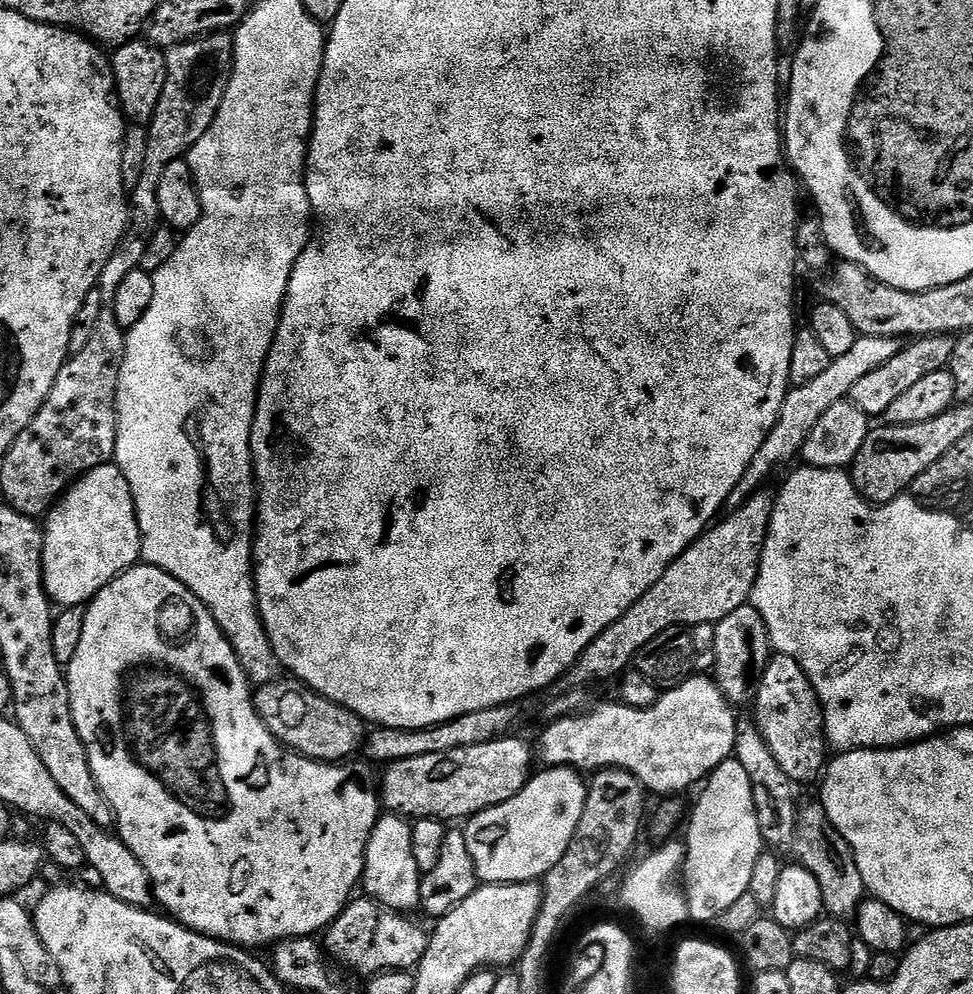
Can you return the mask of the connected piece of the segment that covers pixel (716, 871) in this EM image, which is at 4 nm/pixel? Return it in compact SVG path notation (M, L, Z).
M736 759L722 761L707 777L703 788L704 793L688 824L682 891L688 902L689 917L708 924L711 920L712 923L719 921L721 914L748 892L750 874L754 874L754 862L760 857L762 841L750 778Z

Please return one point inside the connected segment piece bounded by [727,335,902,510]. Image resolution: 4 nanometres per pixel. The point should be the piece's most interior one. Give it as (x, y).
(801, 409)

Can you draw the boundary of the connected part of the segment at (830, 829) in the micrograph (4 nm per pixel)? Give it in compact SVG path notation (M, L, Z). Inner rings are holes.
M819 802L799 805L796 814L796 829L790 845L796 851L795 859L818 878L818 886L822 886L822 902L824 911L829 917L847 921L855 917L860 903L866 899L866 889L862 882L862 874L856 865L852 848L844 841L842 834L830 822L824 805Z

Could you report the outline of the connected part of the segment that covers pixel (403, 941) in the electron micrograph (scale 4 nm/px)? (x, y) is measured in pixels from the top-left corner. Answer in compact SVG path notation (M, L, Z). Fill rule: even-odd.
M371 898L363 899L353 899L327 928L325 940L322 940L327 955L363 978L378 976L381 972L415 969L426 954L429 929L424 929L418 921L412 920L416 918L409 918L403 912L395 912Z

